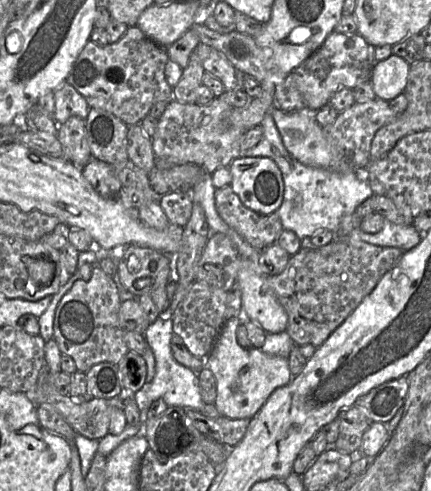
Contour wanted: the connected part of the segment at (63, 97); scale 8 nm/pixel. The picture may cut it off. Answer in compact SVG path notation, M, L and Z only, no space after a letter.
M63 83L54 91L55 110L52 115L58 124L62 124L70 117L86 119L90 106L85 97L81 95L73 86Z

